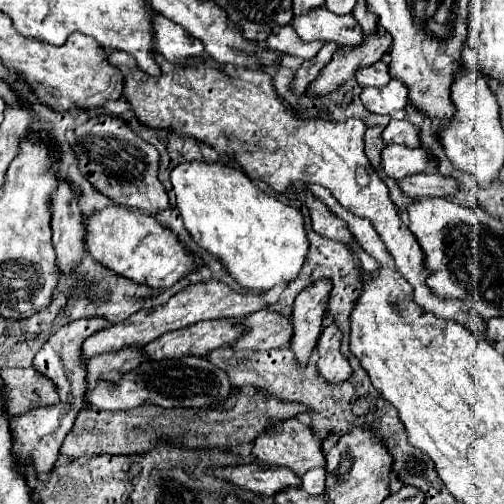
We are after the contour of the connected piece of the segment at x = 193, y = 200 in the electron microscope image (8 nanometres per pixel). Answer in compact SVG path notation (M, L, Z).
M207 161L179 163L171 171L171 183L177 197L177 207L187 231L191 233L197 245L217 255L225 263L225 267L237 279L241 289L265 293L275 285L287 285L299 275L309 249L303 215L299 209L277 201L275 197L267 195L267 191L259 191L259 185L253 183L243 169L235 169L219 161L217 163L207 163Z

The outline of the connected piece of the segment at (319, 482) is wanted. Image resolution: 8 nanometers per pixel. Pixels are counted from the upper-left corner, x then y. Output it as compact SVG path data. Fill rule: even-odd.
M325 469L307 471L307 473L301 477L301 487L303 487L309 495L323 495L323 493L325 493Z

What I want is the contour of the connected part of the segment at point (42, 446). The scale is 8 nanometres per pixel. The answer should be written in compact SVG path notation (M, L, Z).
M91 317L91 319L67 323L67 325L59 327L57 333L35 355L33 367L41 375L45 375L47 379L53 381L61 401L51 407L29 409L27 413L9 419L9 429L11 429L11 437L13 437L13 455L17 457L17 461L21 461L23 467L33 465L35 473L45 473L45 471L51 471L55 461L59 459L61 439L65 439L65 435L69 433L69 427L73 427L73 415L77 415L77 411L81 407L85 407L81 403L81 399L87 391L87 367L81 361L81 345L89 335L93 335L105 327L109 327L109 321L103 317Z

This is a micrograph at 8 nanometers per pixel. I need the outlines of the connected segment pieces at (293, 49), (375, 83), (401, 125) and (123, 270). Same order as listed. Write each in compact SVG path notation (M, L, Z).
M285 25L285 27L277 27L269 39L267 39L267 47L273 49L273 51L279 51L279 53L287 53L287 55L299 55L303 59L313 59L319 49L323 47L323 41L311 41L311 43L305 43L301 41L293 27L291 25Z
M377 61L369 67L361 67L355 71L355 79L361 87L383 87L389 81L389 67L383 61Z
M391 119L383 131L383 141L385 141L385 145L397 143L397 145L405 145L405 147L421 147L419 129L413 123L409 123L407 119L403 119L403 121Z
M121 205L93 213L89 217L85 241L89 253L101 265L149 287L171 287L191 271L203 267L203 261L195 257L167 225L161 225L153 215L145 215Z

